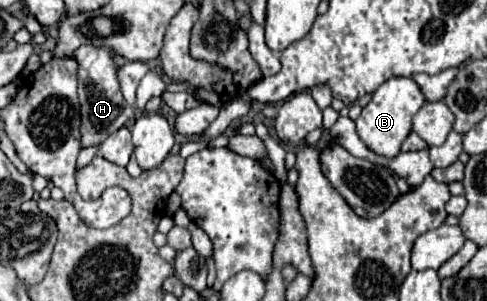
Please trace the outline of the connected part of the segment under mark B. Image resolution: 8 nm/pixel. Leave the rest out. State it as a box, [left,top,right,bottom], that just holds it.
[356,77,424,157]

